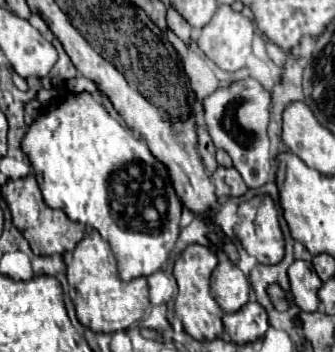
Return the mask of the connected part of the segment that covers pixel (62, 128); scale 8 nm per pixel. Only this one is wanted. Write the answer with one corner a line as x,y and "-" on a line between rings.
65,93
55,105
41,109
21,139
21,149
31,161
45,203
51,209
63,209
73,221
95,227
109,241
123,281
149,277
163,267
179,235
183,203
171,185
167,167
151,155
147,143
113,119
91,93

